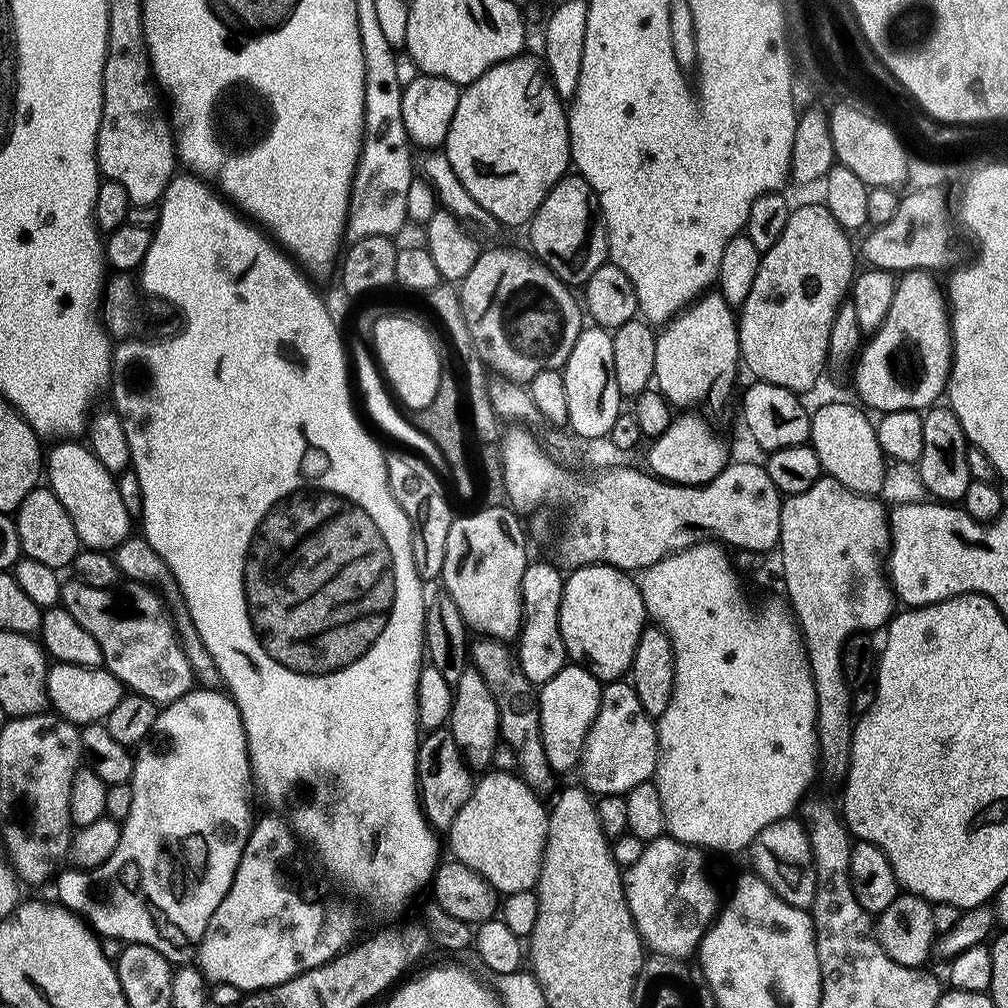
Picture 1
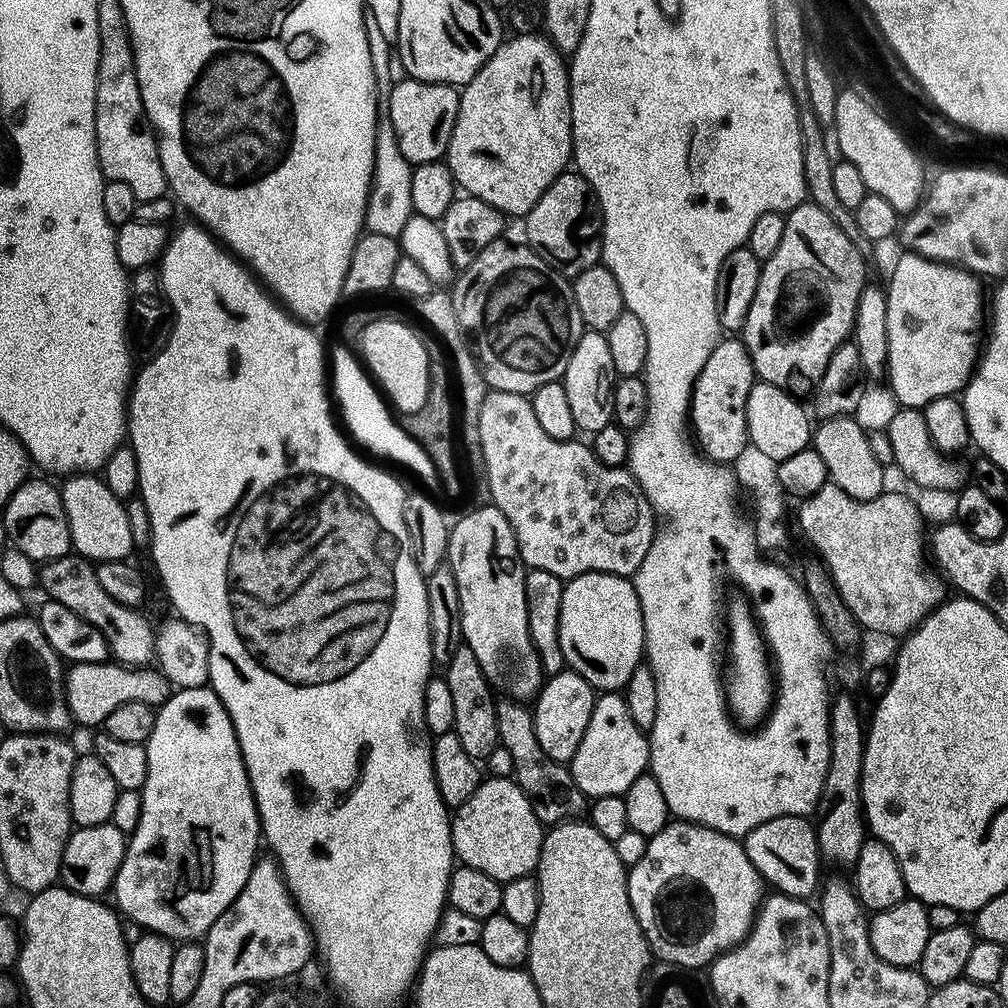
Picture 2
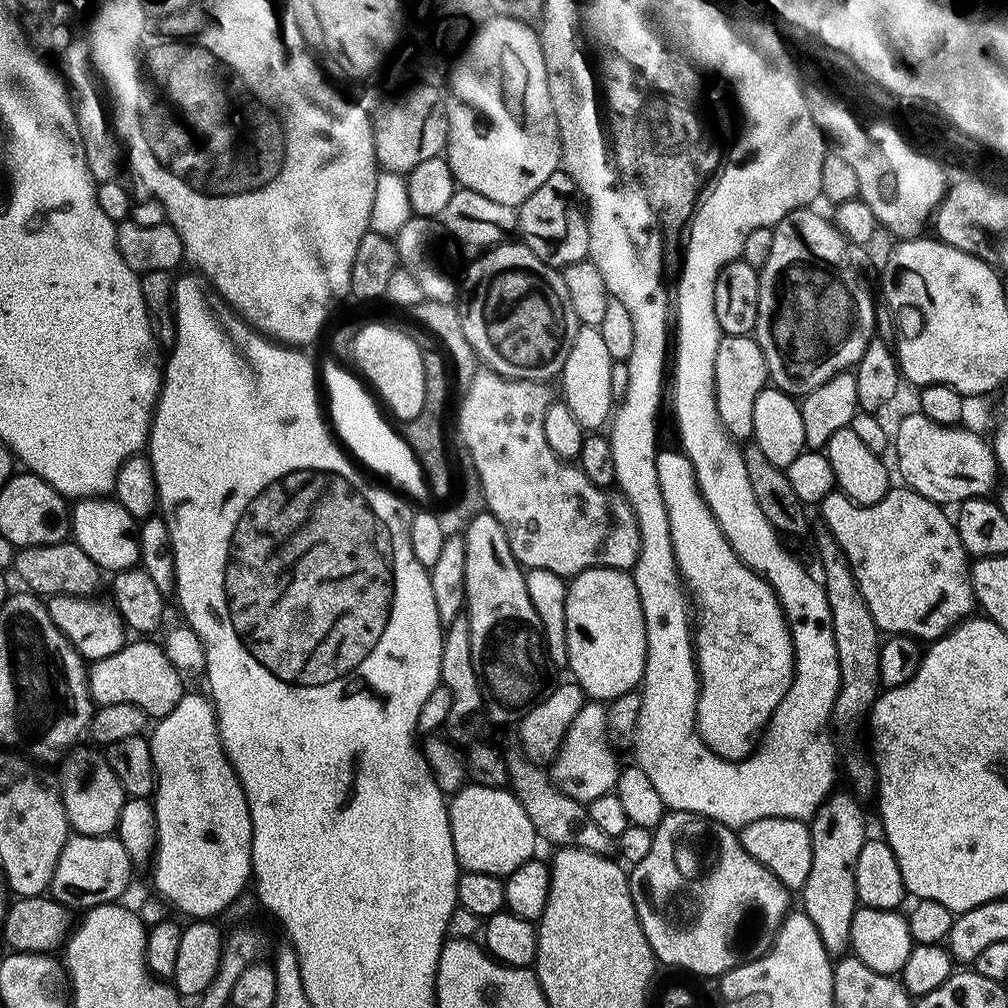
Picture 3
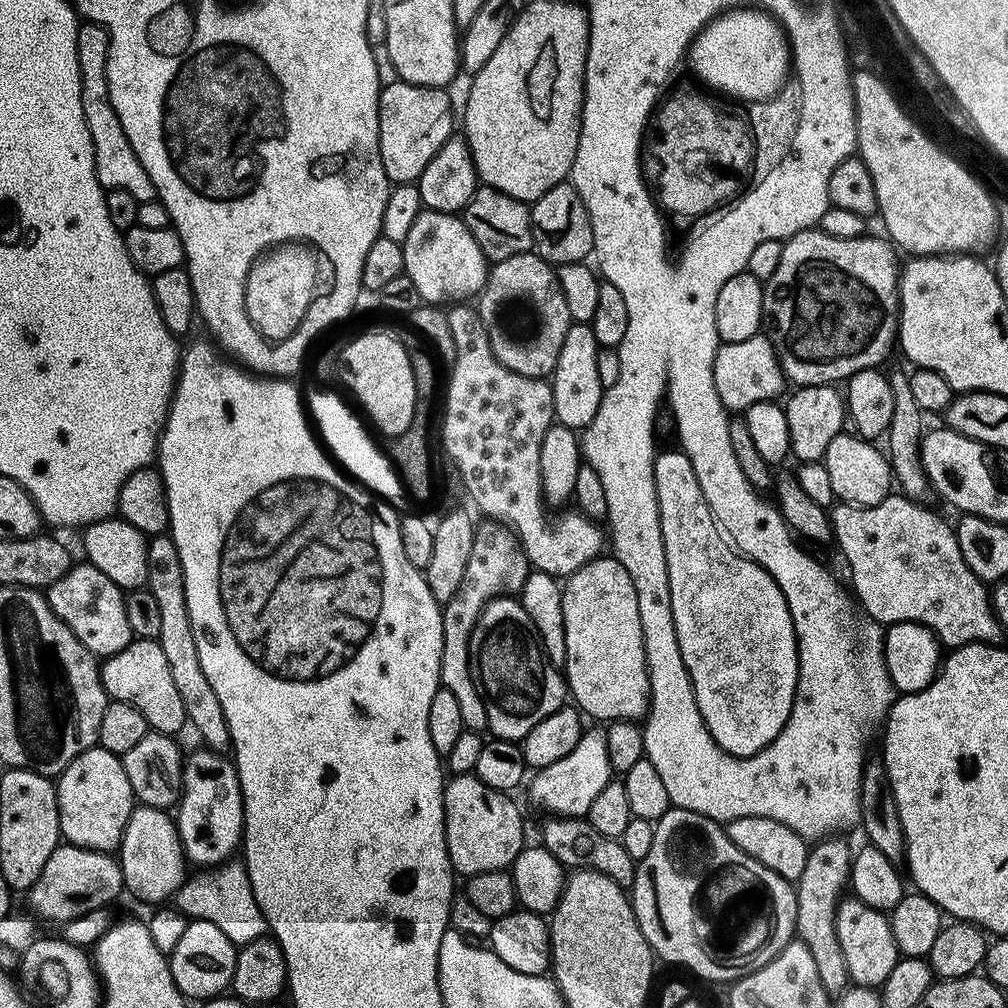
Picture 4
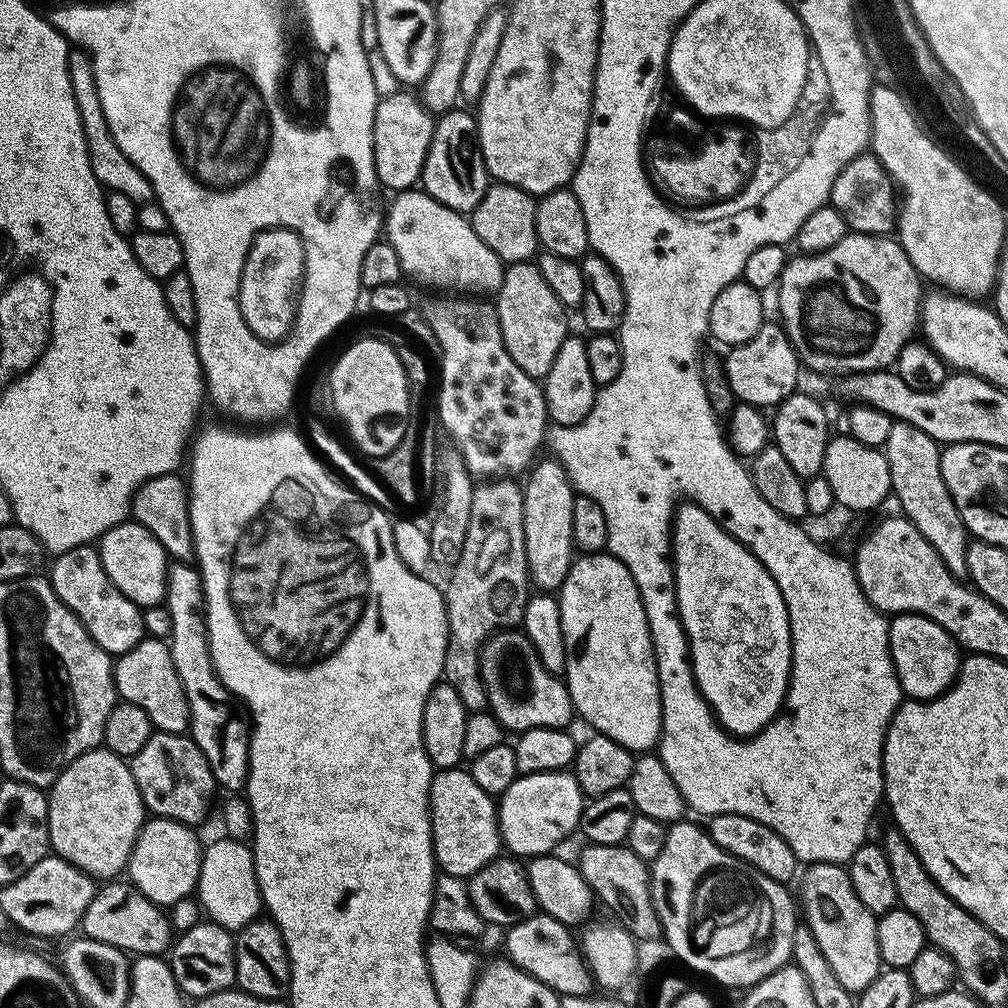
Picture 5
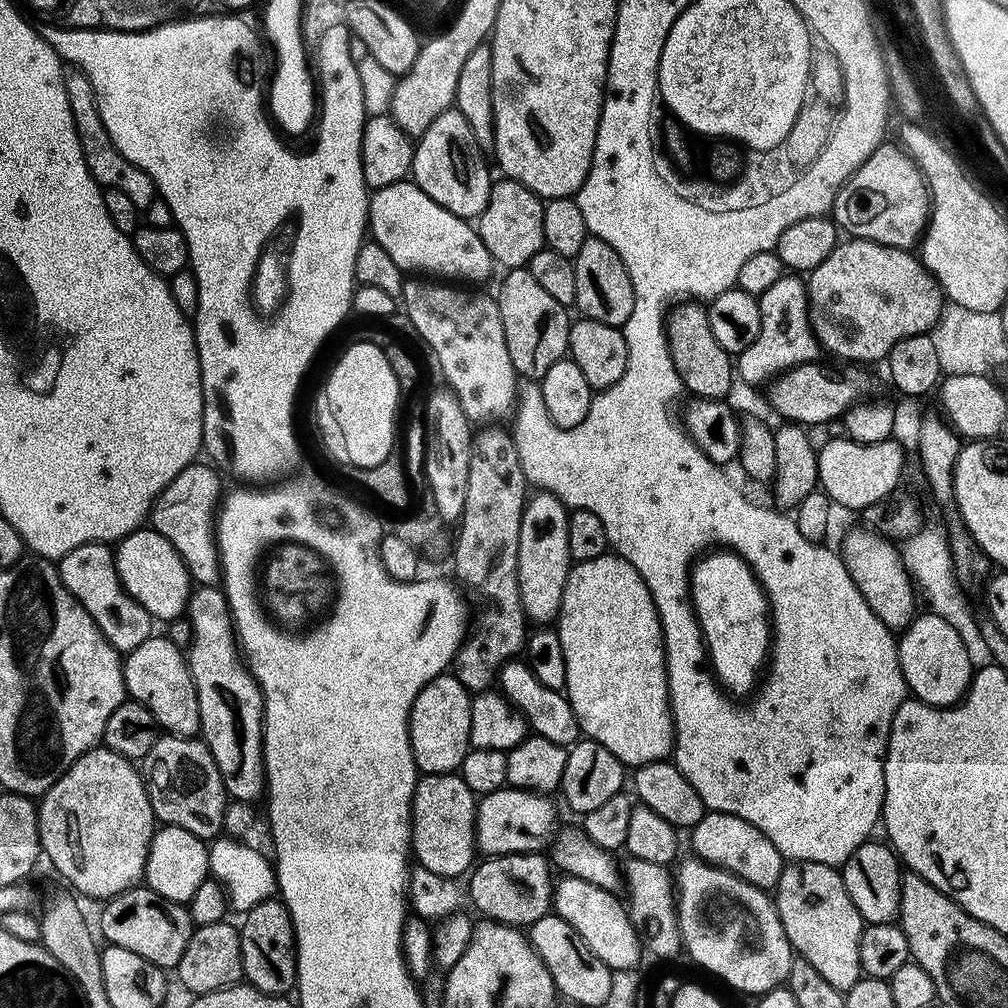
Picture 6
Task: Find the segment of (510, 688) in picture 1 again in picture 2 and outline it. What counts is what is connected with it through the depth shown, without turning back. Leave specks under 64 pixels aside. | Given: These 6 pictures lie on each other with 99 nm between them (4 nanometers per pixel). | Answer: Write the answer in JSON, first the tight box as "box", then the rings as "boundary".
{"box":[496,698,586,825],"boundary":[[[500,698],[496,701],[499,747],[510,750],[514,758],[514,779],[532,802],[534,814],[541,825],[562,824],[566,820],[583,817],[586,812],[586,797],[574,782],[571,771],[565,765],[554,762],[542,750],[538,734],[534,730],[533,709],[519,700]]]}

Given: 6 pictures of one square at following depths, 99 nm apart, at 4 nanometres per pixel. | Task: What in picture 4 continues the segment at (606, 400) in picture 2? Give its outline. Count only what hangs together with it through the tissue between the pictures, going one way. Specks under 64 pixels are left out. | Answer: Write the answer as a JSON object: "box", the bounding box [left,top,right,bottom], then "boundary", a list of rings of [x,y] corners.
{"box":[550,324,606,430],"boundary":[[[571,324],[566,330],[566,342],[562,342],[562,354],[558,354],[556,370],[550,377],[554,416],[568,428],[583,430],[598,414],[606,389],[599,380],[598,345],[591,324]]]}

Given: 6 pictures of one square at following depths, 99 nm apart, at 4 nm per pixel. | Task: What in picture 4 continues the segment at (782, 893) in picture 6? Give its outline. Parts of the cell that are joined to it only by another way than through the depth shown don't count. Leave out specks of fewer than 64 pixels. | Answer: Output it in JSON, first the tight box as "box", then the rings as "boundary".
{"box":[836,899,898,990],"boundary":[[[841,899],[836,905],[836,934],[841,954],[848,964],[849,981],[857,989],[876,990],[884,985],[898,961],[896,943],[888,926],[888,916],[877,908],[866,906],[861,900]]]}

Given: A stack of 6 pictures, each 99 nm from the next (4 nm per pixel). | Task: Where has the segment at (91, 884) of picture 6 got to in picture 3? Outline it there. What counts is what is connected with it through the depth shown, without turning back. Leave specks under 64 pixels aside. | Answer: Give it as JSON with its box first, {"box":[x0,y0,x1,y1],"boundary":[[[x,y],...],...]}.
{"box":[60,747,126,836],"boundary":[[[77,747],[63,765],[64,780],[62,776],[60,797],[64,800],[64,809],[73,833],[81,836],[106,836],[116,831],[126,793],[118,782],[118,774],[114,774],[107,755],[95,747],[84,747]]]}

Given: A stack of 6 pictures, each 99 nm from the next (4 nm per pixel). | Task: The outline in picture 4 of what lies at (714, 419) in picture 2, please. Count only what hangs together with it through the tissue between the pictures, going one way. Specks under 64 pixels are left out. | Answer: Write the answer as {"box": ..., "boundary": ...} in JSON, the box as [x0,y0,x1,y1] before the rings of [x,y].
{"box":[714,334,784,413],"boundary":[[[758,334],[754,338],[746,338],[746,342],[724,344],[716,349],[714,386],[718,390],[718,398],[729,413],[743,413],[754,406],[754,402],[775,401],[784,384],[784,371],[780,369],[780,360],[767,335]]]}

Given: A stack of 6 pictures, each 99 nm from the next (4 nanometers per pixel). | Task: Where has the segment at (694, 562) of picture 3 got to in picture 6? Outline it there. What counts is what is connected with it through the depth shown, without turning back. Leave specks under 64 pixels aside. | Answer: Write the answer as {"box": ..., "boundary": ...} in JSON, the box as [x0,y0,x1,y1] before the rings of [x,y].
{"box":[690,551,774,697],"boundary":[[[709,551],[690,569],[690,599],[696,621],[700,623],[700,633],[704,636],[706,660],[713,677],[721,689],[733,697],[751,693],[761,679],[774,636],[768,598],[756,575],[735,552]]]}

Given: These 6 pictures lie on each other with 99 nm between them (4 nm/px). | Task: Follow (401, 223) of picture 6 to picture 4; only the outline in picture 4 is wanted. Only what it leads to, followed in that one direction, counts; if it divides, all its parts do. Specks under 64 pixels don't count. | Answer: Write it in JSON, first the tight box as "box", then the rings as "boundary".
{"box":[402,210,489,304],"boundary":[[[422,210],[402,246],[404,273],[414,282],[421,301],[425,303],[446,304],[459,301],[458,298],[473,297],[488,280],[489,261],[463,219],[455,213]]]}

